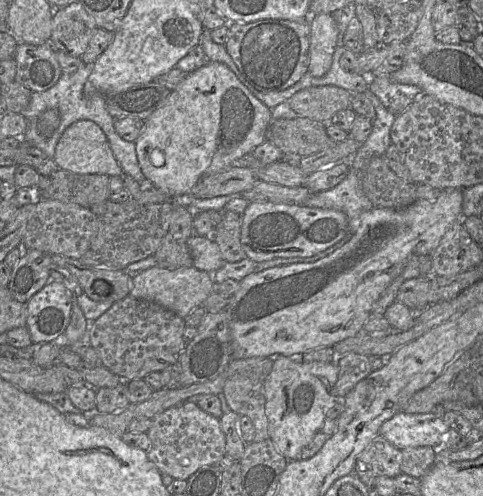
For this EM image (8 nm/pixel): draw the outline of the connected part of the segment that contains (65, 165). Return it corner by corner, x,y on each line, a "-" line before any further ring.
90,120
76,121
63,132
53,160
60,169
75,174
104,174
110,177
126,175
116,160
105,133
99,125

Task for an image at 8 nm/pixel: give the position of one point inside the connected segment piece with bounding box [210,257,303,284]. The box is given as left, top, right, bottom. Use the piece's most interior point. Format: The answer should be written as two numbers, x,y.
237,271

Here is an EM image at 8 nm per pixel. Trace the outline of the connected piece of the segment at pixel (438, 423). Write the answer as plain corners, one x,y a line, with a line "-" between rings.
400,411
381,425
378,435
400,451
415,447
439,449
449,432
447,424
441,419
444,412
447,411
421,414

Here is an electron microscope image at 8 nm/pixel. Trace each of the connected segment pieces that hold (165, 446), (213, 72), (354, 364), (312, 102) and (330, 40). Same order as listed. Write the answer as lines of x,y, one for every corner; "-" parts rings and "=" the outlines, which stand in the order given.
196,403
171,407
155,416
147,436
148,459
155,464
160,473
174,479
187,480
199,468
214,465
226,454
225,436
220,428
219,419
204,412
=
208,62
174,89
165,104
146,120
135,141
140,168
154,187
174,197
188,194
207,175
229,168
266,141
267,129
273,120
269,107
258,100
225,64
=
356,353
341,356
337,365
338,378
334,389
336,396
340,398
344,398
359,381
373,371
369,357
=
311,86
295,93
290,107
299,117
328,124
341,110
351,108
352,94
336,86
=
319,13
309,23
310,46
308,73
322,77
330,69
339,30
331,14

